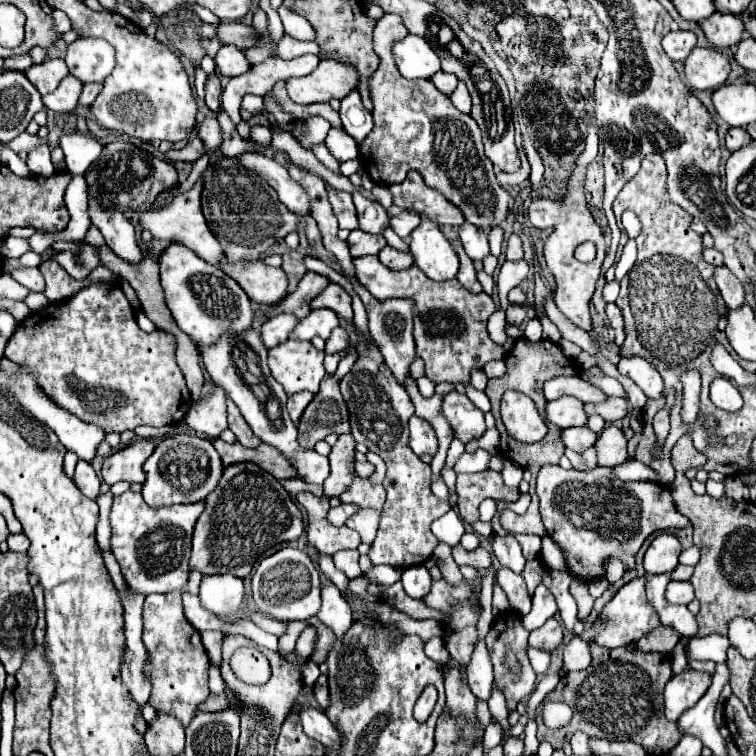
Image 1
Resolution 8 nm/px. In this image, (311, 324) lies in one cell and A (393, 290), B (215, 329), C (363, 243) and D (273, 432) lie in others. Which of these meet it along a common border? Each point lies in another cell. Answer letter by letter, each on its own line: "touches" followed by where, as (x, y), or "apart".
A: apart
B: apart
C: apart
D: apart

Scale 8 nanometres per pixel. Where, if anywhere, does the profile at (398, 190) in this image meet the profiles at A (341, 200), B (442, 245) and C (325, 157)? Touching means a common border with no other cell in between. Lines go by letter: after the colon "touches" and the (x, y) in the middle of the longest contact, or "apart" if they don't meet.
A: apart
B: touches (431, 220)
C: apart

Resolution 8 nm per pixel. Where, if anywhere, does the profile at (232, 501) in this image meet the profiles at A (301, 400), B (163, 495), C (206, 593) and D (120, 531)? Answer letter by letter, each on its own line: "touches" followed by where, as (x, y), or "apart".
A: apart
B: touches (215, 485)
C: touches (225, 573)
D: touches (192, 536)

